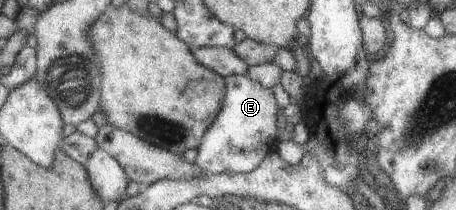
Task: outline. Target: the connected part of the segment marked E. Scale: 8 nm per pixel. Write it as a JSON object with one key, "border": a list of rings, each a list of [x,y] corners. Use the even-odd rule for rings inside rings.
{"border":[[[231,75],[224,78],[227,92],[223,106],[215,122],[205,132],[201,146],[197,148],[195,163],[213,174],[224,172],[248,173],[276,149],[277,101],[272,88],[261,86],[248,76]]]}

